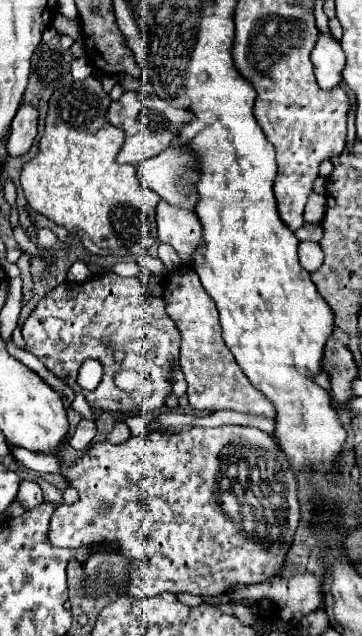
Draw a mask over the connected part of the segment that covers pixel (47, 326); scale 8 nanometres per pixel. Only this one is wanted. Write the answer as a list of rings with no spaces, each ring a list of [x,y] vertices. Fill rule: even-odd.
[[[104,274],[98,278],[90,278],[86,282],[66,280],[66,282],[58,284],[32,310],[32,314],[28,316],[28,320],[22,326],[22,338],[26,342],[26,350],[32,352],[68,388],[84,394],[84,398],[88,400],[88,404],[92,408],[120,412],[120,414],[132,412],[136,408],[140,408],[142,412],[152,412],[152,410],[162,408],[164,400],[172,394],[172,384],[174,384],[172,370],[180,362],[180,332],[176,330],[176,322],[172,322],[172,318],[168,318],[164,300],[154,294],[148,294],[138,278],[120,278],[116,274]],[[114,350],[124,352],[122,364],[114,362]],[[86,358],[98,358],[104,366],[104,378],[94,392],[84,392],[76,384],[76,372]],[[122,370],[136,370],[144,378],[144,384],[138,390],[134,390],[130,396],[126,390],[120,390],[114,384],[114,376]]]

